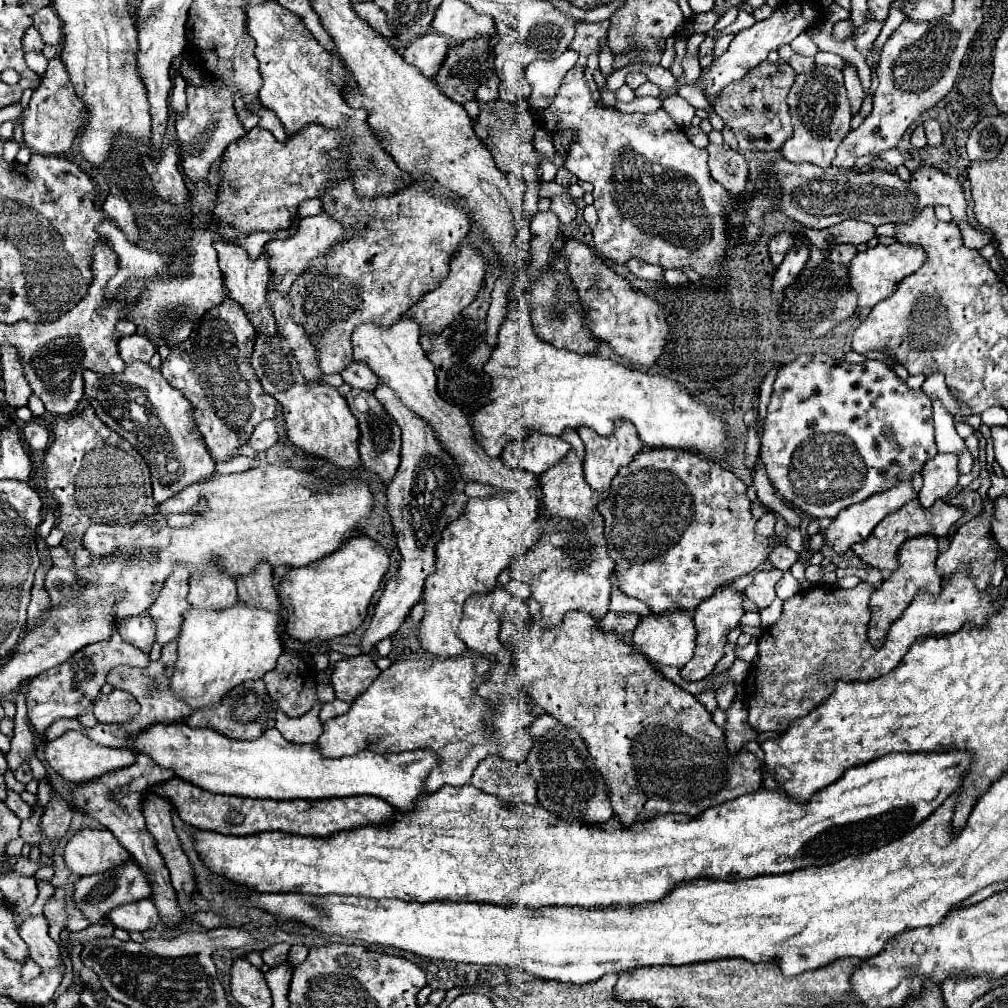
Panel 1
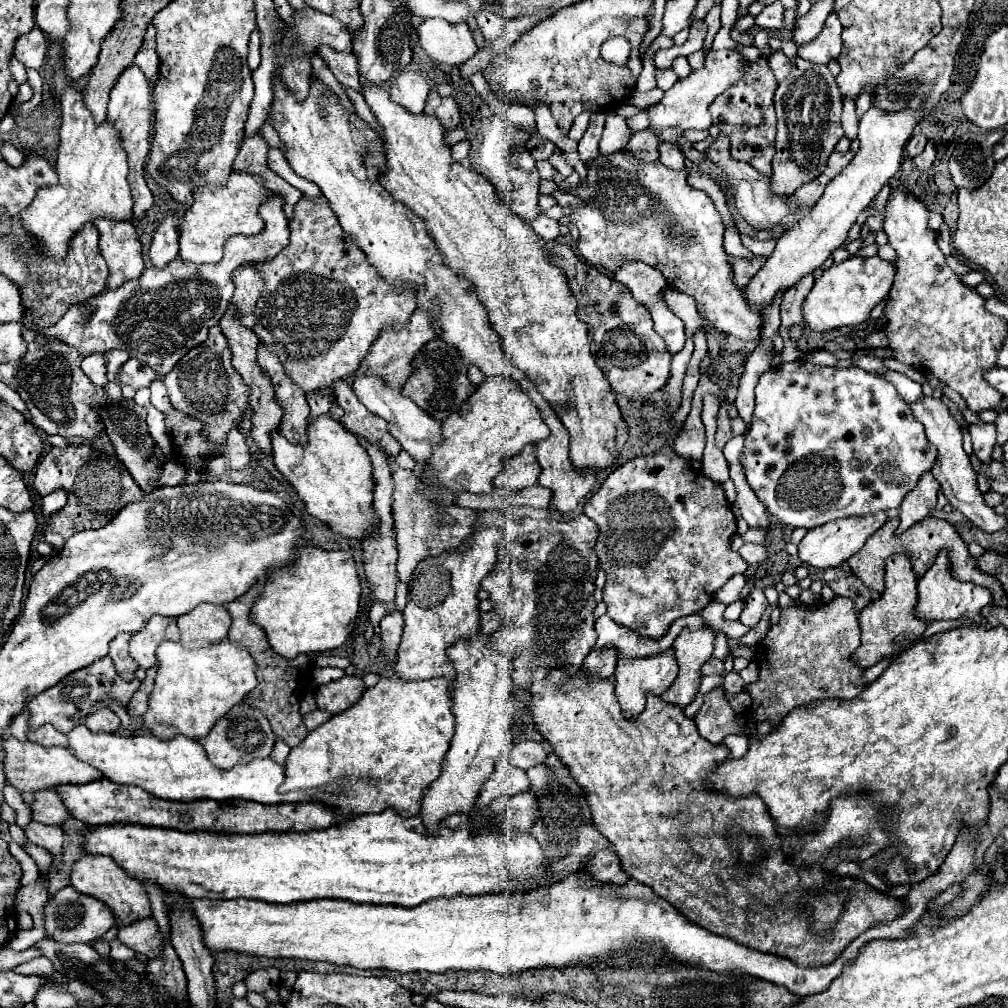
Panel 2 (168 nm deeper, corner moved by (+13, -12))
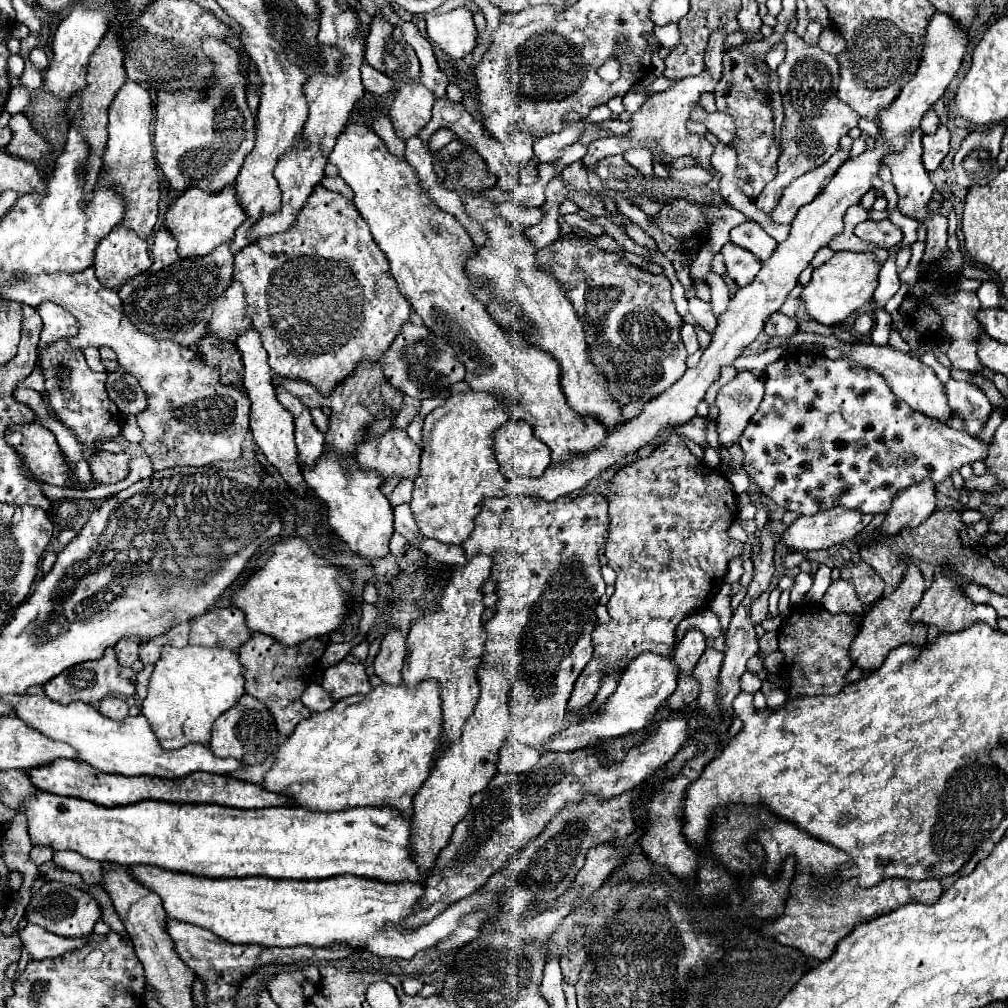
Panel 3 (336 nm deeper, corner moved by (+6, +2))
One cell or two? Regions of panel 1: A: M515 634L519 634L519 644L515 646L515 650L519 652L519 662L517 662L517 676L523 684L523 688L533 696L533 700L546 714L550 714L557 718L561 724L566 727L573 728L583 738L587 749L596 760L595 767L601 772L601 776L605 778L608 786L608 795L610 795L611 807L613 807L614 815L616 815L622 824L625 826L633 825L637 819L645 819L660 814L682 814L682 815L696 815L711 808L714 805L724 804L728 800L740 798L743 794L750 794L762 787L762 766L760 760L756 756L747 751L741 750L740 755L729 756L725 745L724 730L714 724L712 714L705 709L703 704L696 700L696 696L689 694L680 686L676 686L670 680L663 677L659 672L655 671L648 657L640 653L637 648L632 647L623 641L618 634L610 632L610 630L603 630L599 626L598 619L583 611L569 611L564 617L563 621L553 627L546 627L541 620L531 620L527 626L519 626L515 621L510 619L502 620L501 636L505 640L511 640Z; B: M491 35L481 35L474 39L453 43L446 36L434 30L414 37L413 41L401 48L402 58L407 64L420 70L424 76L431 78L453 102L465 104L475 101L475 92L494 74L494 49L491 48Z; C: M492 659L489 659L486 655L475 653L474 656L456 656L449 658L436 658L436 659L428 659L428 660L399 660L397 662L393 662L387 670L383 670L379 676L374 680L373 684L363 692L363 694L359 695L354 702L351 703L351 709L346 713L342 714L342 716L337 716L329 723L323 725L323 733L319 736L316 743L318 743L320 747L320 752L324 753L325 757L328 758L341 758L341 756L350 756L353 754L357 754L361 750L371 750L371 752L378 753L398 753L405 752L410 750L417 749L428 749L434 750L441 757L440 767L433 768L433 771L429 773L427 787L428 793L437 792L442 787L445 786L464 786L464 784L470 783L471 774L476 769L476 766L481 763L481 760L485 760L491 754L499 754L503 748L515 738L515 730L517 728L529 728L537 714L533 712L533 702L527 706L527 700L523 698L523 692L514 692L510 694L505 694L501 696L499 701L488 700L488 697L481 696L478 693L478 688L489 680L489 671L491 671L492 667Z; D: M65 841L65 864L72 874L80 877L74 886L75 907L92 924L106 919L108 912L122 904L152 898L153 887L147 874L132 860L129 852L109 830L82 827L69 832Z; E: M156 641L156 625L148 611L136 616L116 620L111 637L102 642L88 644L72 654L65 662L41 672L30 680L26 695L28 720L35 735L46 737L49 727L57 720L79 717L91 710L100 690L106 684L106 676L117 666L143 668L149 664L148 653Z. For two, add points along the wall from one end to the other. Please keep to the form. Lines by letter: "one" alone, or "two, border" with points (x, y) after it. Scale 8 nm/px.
A: one
B: two, border (451, 43), (442, 61), (432, 78)
C: one
D: two, border (130, 858), (105, 871), (80, 877)
E: two, border (115, 629), (122, 639), (147, 653)

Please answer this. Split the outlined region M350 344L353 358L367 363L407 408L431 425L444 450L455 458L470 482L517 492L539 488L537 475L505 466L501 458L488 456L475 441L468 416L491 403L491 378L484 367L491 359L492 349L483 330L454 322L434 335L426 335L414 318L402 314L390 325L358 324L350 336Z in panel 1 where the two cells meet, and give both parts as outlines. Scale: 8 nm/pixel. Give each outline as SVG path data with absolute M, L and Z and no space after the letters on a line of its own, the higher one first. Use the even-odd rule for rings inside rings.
M402 314L393 324L382 325L372 322L358 324L350 336L352 354L356 361L367 363L378 379L387 384L401 402L417 416L426 420L436 433L436 438L444 445L459 464L462 474L470 482L481 482L493 489L522 492L539 488L538 476L521 468L509 468L501 458L492 458L475 441L473 427L461 408L445 402L436 388L433 364L427 358L419 339L423 334L414 318Z
M454 322L434 335L421 334L419 342L433 364L436 388L445 402L461 408L467 417L491 403L491 378L484 367L491 359L492 349L483 330Z

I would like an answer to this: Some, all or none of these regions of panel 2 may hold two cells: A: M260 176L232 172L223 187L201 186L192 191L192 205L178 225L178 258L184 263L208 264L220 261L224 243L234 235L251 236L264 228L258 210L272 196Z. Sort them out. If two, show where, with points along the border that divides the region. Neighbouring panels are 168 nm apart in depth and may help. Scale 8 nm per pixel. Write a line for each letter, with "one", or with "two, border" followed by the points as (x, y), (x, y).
A: one

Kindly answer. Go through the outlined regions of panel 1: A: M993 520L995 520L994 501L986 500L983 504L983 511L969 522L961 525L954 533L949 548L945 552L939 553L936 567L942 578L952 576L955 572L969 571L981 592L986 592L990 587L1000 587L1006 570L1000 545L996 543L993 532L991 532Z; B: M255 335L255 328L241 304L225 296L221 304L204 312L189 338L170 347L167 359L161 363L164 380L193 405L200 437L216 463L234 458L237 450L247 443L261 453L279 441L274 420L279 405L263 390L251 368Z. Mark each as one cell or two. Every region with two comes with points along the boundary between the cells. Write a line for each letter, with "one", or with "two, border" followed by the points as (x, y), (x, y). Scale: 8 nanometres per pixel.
A: one
B: two, border (273, 419), (263, 419), (252, 431), (248, 442)

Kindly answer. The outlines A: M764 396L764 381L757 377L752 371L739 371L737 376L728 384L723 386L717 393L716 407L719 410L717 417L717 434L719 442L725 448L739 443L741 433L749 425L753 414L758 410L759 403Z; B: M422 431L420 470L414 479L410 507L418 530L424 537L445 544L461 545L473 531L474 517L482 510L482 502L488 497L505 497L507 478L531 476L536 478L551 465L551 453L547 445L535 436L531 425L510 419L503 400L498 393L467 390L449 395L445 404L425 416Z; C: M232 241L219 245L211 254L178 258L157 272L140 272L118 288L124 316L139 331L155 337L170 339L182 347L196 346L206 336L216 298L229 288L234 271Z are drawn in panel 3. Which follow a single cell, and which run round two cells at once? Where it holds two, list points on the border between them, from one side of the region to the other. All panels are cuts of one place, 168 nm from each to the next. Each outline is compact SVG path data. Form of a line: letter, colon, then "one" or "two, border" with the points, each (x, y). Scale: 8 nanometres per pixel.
A: one
B: two, border (509, 418), (493, 435), (496, 466), (506, 478)
C: one

